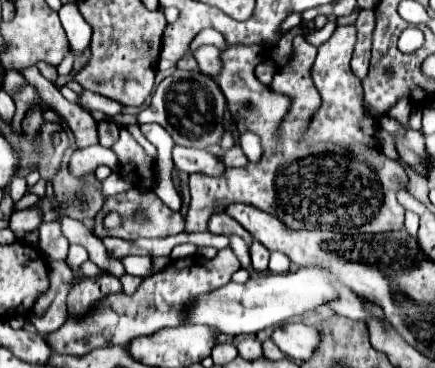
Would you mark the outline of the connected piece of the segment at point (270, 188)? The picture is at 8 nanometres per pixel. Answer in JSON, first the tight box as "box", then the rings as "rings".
{"box":[186,36,406,234],"rings":[[[294,36],[294,56],[288,66],[282,66],[270,88],[274,88],[280,94],[290,94],[294,100],[290,112],[286,114],[282,128],[280,128],[280,144],[272,150],[264,150],[262,160],[256,164],[248,164],[246,168],[226,168],[222,176],[206,176],[206,174],[190,174],[190,208],[186,214],[186,230],[188,232],[206,232],[210,216],[224,212],[224,208],[232,202],[244,202],[252,204],[268,214],[278,216],[284,220],[286,226],[296,230],[334,230],[334,232],[364,232],[364,234],[380,234],[380,232],[396,232],[404,226],[404,208],[396,200],[396,192],[406,186],[406,172],[404,168],[386,158],[380,150],[368,148],[368,146],[330,146],[330,144],[316,144],[308,146],[302,142],[302,130],[306,130],[306,124],[310,122],[312,110],[310,106],[320,106],[320,94],[312,86],[310,68],[316,58],[316,48],[304,40],[304,36]]]}

